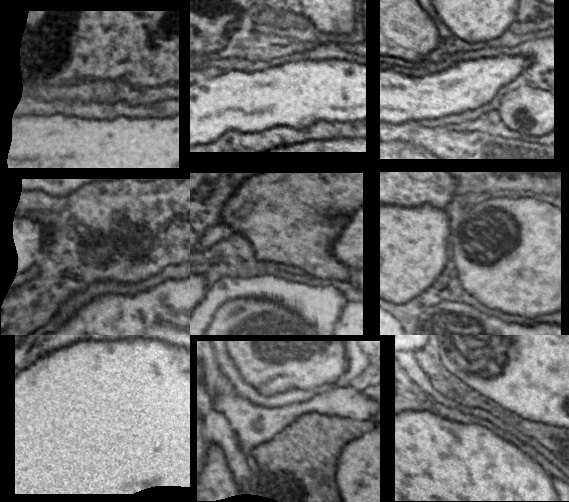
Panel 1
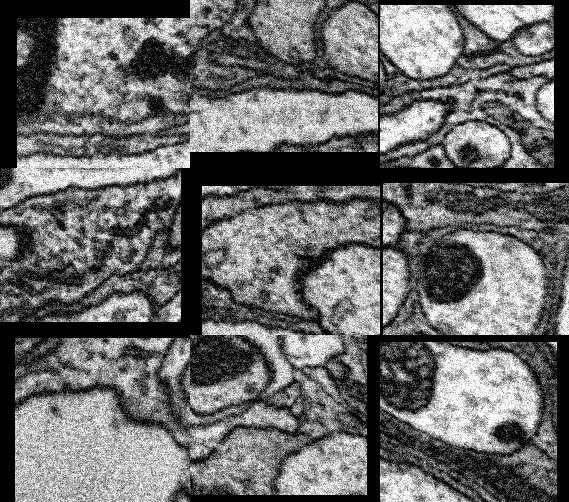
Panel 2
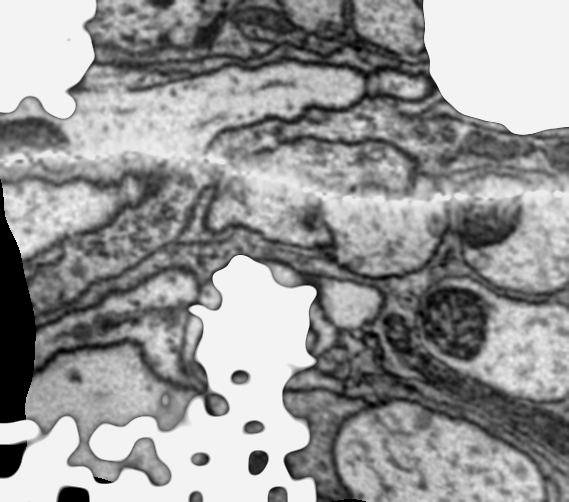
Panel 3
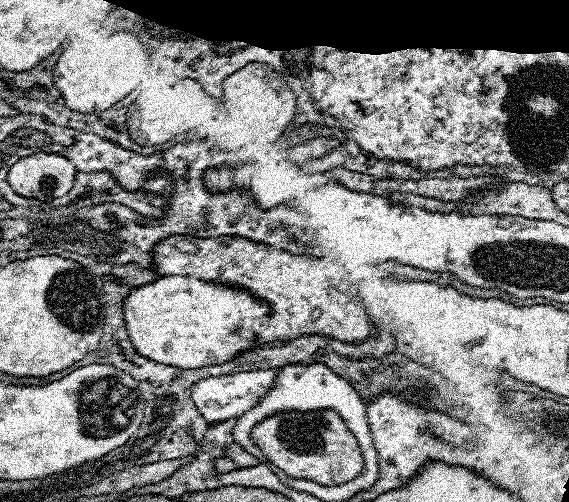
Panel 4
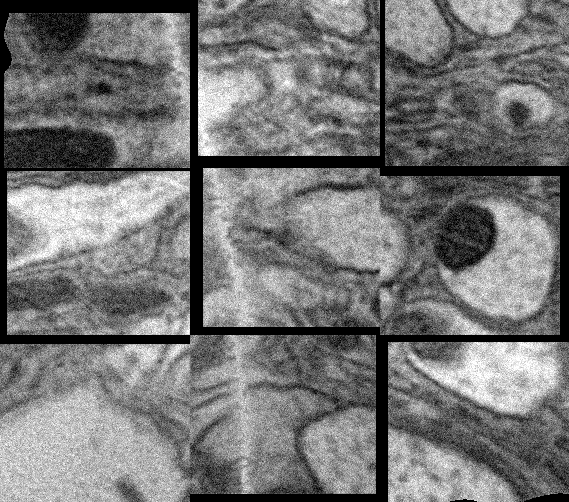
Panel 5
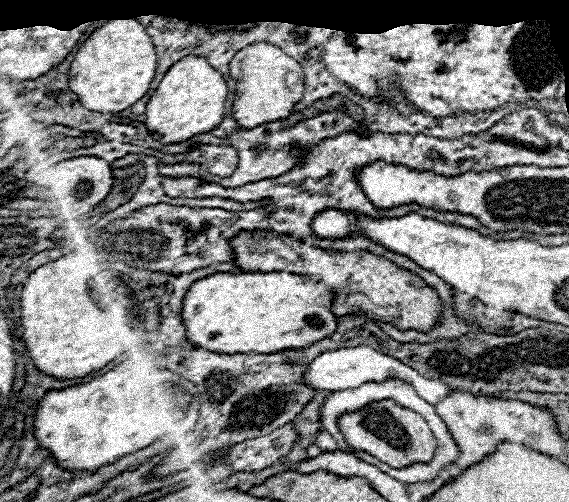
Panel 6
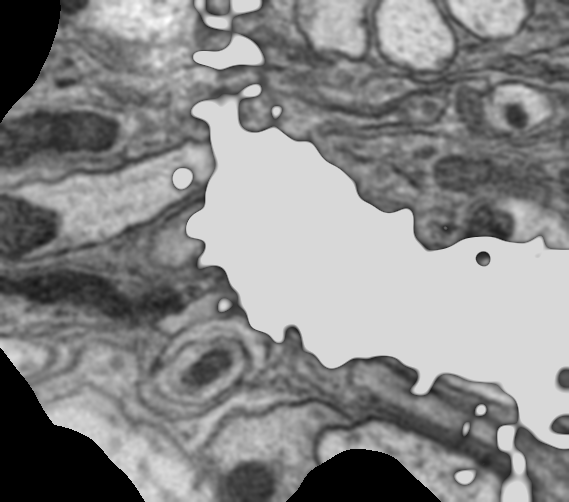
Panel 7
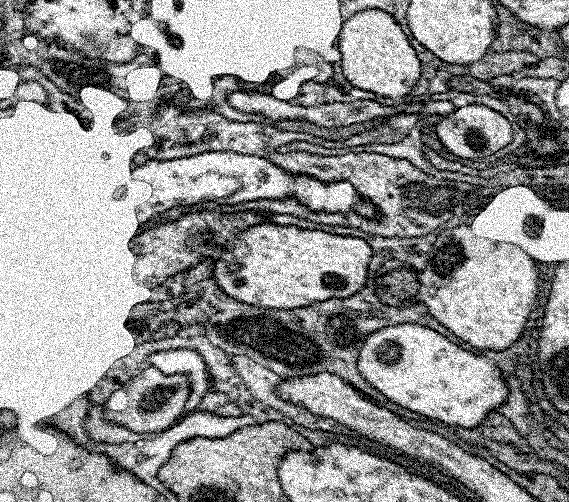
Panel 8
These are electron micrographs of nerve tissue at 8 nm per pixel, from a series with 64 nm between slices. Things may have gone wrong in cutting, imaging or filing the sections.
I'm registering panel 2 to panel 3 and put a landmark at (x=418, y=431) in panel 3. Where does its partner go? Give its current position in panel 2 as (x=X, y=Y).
(x=362, y=468)

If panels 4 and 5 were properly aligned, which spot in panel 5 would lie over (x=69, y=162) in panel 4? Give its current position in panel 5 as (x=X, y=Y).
(x=503, y=89)

